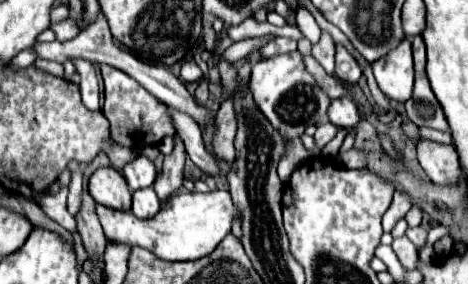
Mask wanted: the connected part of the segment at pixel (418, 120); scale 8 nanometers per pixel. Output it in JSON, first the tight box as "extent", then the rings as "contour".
{"extent":[404,76,448,132],"contour":[[[426,76],[416,78],[414,94],[404,106],[406,106],[406,116],[416,126],[426,126],[426,128],[434,128],[440,132],[448,132],[448,120],[442,112],[442,106],[438,104],[434,92],[430,90]]]}

